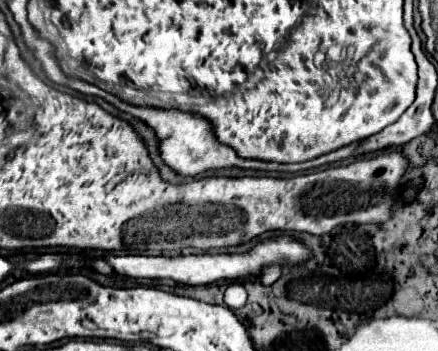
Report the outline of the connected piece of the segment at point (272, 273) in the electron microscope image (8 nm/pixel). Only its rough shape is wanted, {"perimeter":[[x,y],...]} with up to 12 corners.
{"perimeter":[[279,265],[263,270],[259,280],[271,285],[280,278]]}

